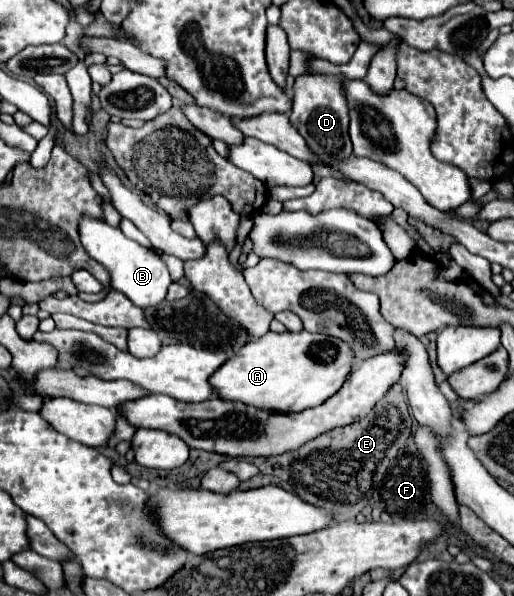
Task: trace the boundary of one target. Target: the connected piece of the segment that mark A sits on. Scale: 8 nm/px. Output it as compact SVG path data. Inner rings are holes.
M268 332L248 342L240 354L232 356L220 370L212 374L212 386L224 400L240 400L256 404L256 408L272 408L274 412L302 412L320 406L334 396L354 364L352 348L326 334L300 332Z

